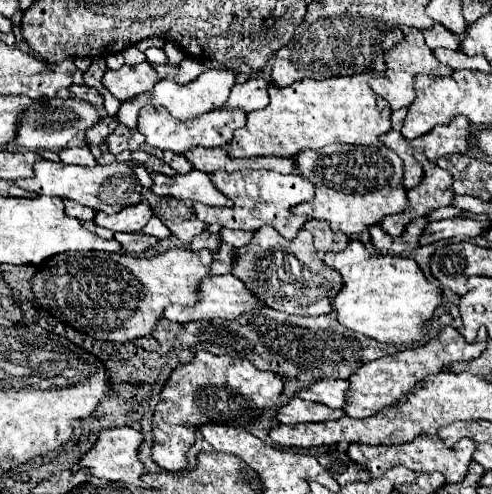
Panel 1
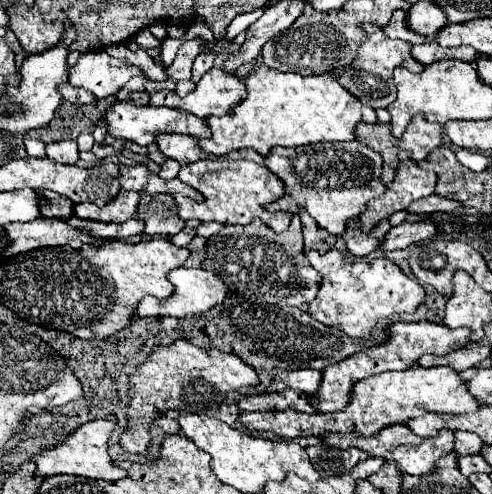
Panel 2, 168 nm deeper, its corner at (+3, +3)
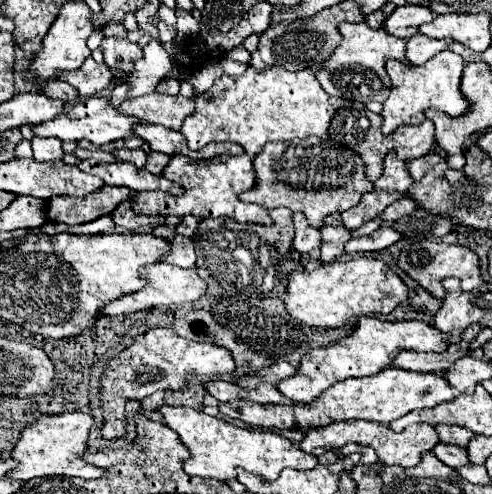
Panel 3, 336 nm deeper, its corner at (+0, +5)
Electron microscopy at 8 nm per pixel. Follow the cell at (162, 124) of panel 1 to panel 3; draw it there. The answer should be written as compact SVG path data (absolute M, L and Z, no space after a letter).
M92 96L92 98L76 102L72 108L68 108L60 116L56 116L56 120L48 120L44 124L34 126L34 134L42 136L42 138L60 138L64 142L68 142L68 140L90 140L92 144L102 146L102 144L120 140L124 136L134 136L132 128L136 124L140 124L140 120L136 120L134 116L124 116L122 112L116 112L116 108L110 104L108 98Z

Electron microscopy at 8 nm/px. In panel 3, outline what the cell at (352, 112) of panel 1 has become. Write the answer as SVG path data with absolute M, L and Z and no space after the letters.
M248 66L242 76L222 76L214 82L214 86L208 92L200 94L196 98L196 112L184 120L180 132L184 134L192 150L200 150L208 142L238 142L250 156L256 156L266 142L290 142L308 136L318 136L326 140L330 122L344 104L344 98L328 96L322 90L314 70L306 68L300 72L288 72L282 68L268 68L264 72L256 72L252 66Z

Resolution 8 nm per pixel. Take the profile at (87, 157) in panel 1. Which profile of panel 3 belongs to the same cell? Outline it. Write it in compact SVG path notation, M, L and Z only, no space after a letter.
M34 138L32 140L32 150L36 160L62 160L64 150L62 150L62 140L44 140L44 138Z

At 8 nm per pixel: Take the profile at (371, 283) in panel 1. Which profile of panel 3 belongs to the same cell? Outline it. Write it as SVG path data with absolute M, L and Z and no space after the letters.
M300 256L300 262L306 270L290 276L286 308L292 318L298 318L304 324L320 328L344 328L362 316L390 314L396 306L408 300L408 286L384 260L354 258L324 264L320 260Z

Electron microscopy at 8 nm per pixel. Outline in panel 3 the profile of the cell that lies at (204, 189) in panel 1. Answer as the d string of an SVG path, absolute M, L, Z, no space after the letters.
M112 162L112 164L98 164L94 166L96 174L108 184L108 186L128 186L130 190L166 190L170 194L180 194L184 188L178 188L178 184L172 184L164 180L162 176L150 174L144 168L136 168L130 162Z

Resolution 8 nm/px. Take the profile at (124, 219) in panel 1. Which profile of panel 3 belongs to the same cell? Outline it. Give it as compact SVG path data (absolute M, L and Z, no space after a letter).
M104 186L82 200L72 196L54 196L48 200L48 216L50 222L66 222L66 224L92 222L100 216L110 214L118 204L128 200L130 194L132 190L124 186Z

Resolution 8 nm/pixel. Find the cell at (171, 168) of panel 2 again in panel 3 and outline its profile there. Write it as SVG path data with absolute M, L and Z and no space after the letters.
M150 152L148 154L148 162L146 162L144 168L148 172L152 172L152 174L162 174L164 168L170 164L170 160L172 160L172 156L166 156L162 152Z

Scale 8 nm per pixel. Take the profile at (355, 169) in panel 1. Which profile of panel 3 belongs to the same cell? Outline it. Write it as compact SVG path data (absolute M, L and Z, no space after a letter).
M306 138L306 140L294 140L294 142L270 142L262 148L262 152L254 158L254 170L256 170L256 188L250 192L240 194L240 200L258 204L262 208L280 208L286 206L292 212L304 212L310 226L320 228L324 224L324 218L330 214L340 214L348 208L354 208L364 192L372 190L372 182L368 182L364 174L364 162L360 160L358 152L352 148L342 146L334 140L318 140L318 138Z

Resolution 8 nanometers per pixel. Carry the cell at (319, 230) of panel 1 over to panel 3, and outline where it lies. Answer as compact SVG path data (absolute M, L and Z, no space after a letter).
M302 212L294 214L294 228L296 228L296 238L294 238L294 250L300 254L312 254L314 250L320 248L320 230L312 228Z

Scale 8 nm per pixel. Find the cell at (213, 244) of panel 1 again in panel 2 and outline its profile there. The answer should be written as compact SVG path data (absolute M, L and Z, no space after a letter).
M183 228L179 234L173 234L173 236L167 236L167 240L175 246L187 246L191 242L191 238L195 236L195 232L191 228Z

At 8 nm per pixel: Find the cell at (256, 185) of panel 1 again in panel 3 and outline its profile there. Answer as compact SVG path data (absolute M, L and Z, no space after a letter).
M240 154L240 156L216 156L212 160L190 160L188 156L172 156L170 164L162 172L164 178L172 178L172 182L178 182L186 192L180 195L172 195L168 192L140 191L132 192L134 210L144 214L162 214L162 216L196 216L196 218L218 218L228 216L236 222L254 222L254 224L272 224L272 222L256 222L258 216L254 212L254 206L240 204L240 194L248 192L256 186L256 172L252 168L252 156Z

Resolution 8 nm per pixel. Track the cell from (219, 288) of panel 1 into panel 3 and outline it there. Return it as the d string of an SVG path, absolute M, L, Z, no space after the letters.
M158 262L158 264L148 264L146 268L142 268L140 274L148 280L148 286L106 304L102 308L102 314L106 314L106 316L134 314L134 312L140 312L140 310L150 310L154 306L174 306L174 304L196 302L206 292L206 282L196 274L194 268L178 268L178 266L172 266L172 264L166 264L166 262Z

